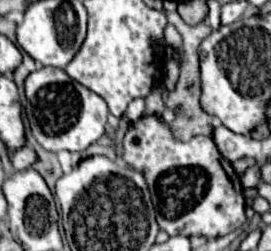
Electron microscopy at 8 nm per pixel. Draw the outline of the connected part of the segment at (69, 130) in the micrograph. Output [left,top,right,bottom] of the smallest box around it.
[26,67,108,151]

